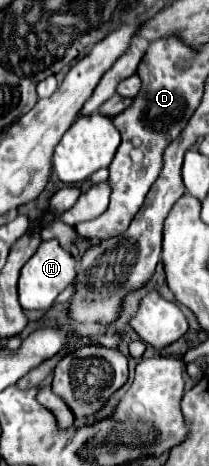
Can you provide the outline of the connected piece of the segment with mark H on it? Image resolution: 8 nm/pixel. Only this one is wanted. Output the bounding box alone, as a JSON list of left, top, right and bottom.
[19,240,75,310]

